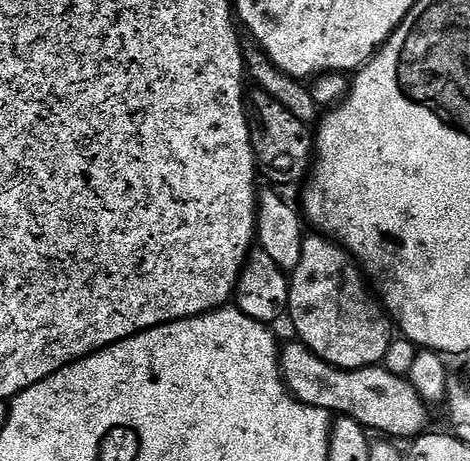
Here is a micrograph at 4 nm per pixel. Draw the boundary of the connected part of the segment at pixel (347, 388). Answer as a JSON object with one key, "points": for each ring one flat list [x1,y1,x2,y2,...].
{"points":[[290,341,286,349,284,346,280,350,281,376,297,400,311,407,326,409,331,415,351,417,366,430,378,429,393,437,412,439,426,432,430,406,406,378,391,375,384,367,340,369,319,359,319,355,312,353,301,341]]}

